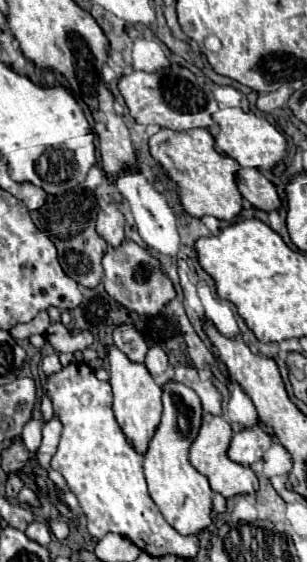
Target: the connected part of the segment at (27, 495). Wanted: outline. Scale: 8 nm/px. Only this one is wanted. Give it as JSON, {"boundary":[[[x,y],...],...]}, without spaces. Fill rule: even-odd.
{"boundary":[[[24,486],[19,492],[17,499],[22,503],[32,507],[37,507],[40,505],[40,502],[36,494],[27,486]]]}

